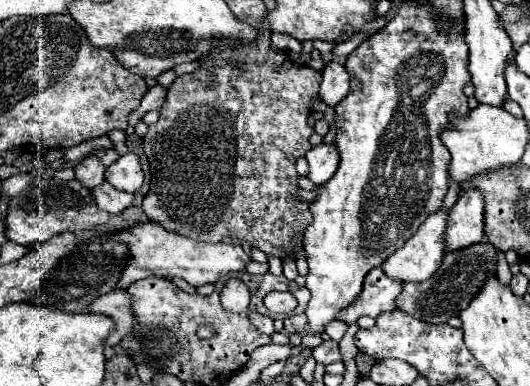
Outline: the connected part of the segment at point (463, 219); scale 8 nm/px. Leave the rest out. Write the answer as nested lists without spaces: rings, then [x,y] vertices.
[[[465,189],[459,201],[451,209],[449,227],[445,233],[445,251],[463,249],[471,243],[479,243],[485,237],[483,231],[485,199],[483,193],[475,189]]]

